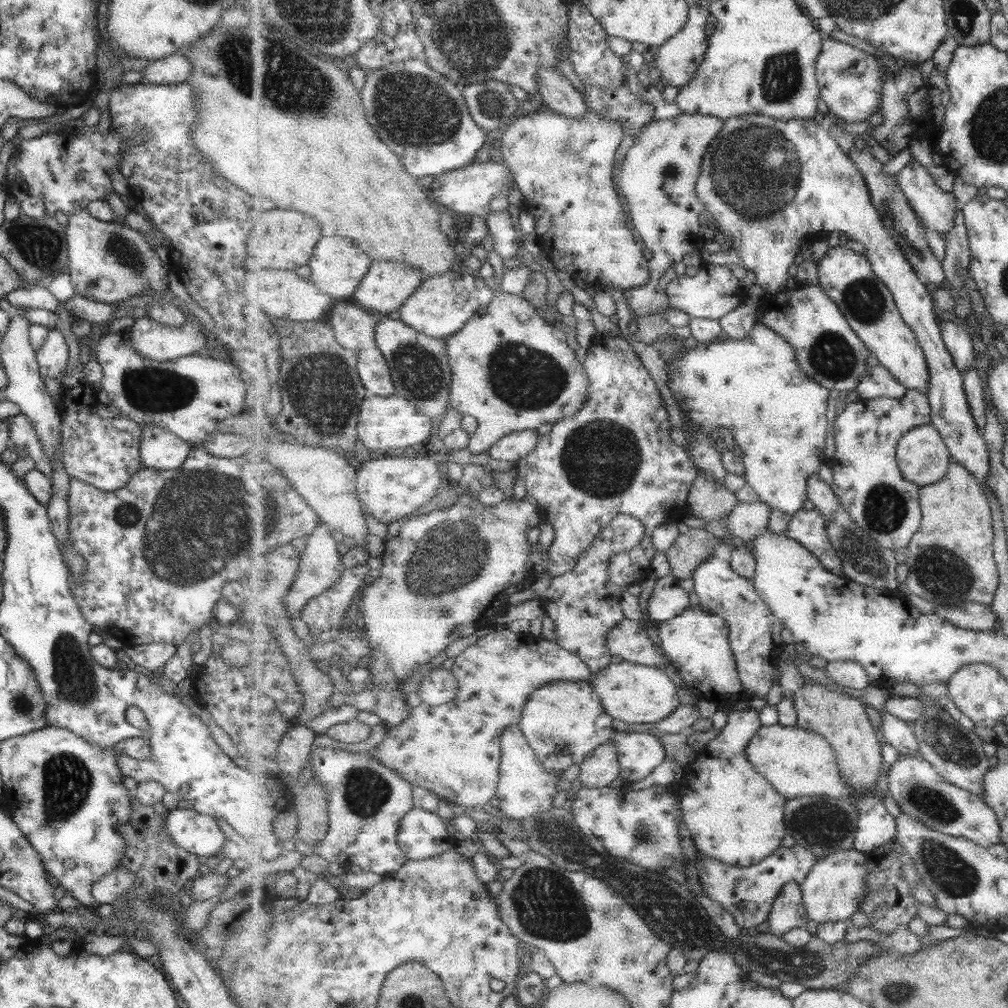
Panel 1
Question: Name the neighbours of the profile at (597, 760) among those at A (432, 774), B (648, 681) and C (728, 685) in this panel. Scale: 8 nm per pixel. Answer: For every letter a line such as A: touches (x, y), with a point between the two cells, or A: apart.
A: apart
B: apart
C: apart

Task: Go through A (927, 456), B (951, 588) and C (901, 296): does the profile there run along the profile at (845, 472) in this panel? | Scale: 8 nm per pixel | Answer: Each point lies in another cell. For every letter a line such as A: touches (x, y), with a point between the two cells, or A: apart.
A: touches (897, 454)
B: touches (921, 516)
C: touches (931, 409)

